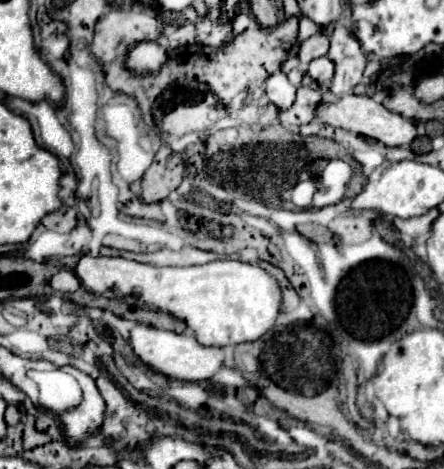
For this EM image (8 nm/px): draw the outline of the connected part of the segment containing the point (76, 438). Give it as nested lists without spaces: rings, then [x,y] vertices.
[[[66,367],[66,373],[70,373],[80,383],[84,399],[78,409],[60,417],[62,425],[66,427],[62,433],[66,433],[68,445],[82,445],[82,441],[86,441],[86,437],[90,437],[90,433],[94,433],[98,425],[102,425],[106,405],[102,403],[102,395],[98,393],[98,387],[90,375],[74,367]]]

